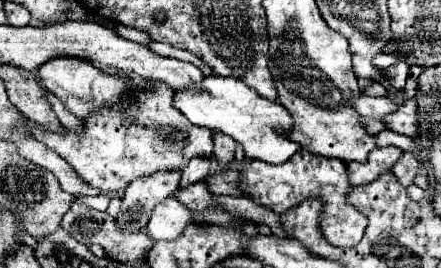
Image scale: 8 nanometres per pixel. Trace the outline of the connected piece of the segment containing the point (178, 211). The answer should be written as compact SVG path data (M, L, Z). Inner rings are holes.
M174 195L166 197L164 201L160 201L154 211L152 217L148 221L148 233L154 241L172 241L176 237L182 237L186 227L210 227L210 223L198 223L194 221L194 211L190 211L186 205L182 205Z

